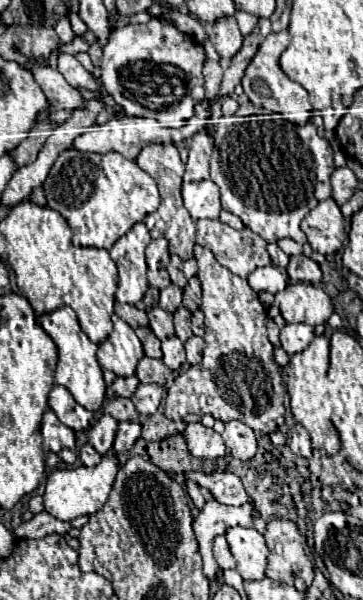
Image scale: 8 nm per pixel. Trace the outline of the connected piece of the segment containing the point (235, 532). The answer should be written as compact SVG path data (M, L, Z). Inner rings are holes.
M242 526L228 528L224 536L236 560L236 570L240 572L240 576L244 580L262 580L268 558L264 536L254 528L242 528Z

